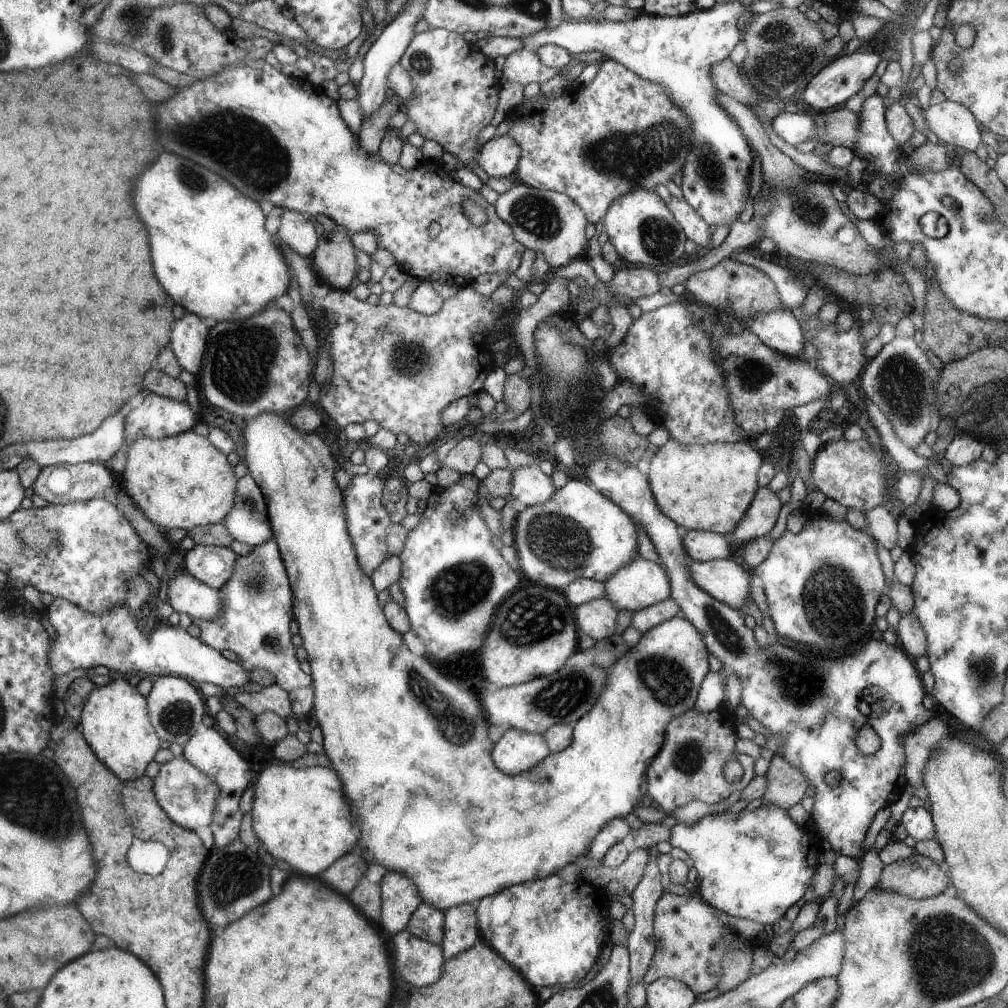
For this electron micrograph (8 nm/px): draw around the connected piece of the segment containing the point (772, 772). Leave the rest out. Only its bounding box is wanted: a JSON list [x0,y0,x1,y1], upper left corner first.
[762,754,811,809]

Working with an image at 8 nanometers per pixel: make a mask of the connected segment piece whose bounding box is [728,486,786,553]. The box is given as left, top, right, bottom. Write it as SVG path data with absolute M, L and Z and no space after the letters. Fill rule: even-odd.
M768 486L760 487L743 520L728 536L735 552L737 553L744 543L768 534L785 512L778 492L774 492Z

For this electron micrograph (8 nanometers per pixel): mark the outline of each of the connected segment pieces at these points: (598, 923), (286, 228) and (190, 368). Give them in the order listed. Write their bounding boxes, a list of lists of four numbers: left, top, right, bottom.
[[476,875,610,989],[273,210,320,258],[170,312,208,376]]

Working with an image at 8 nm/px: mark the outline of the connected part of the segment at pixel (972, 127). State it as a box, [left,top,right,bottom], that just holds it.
[924,100,983,153]

